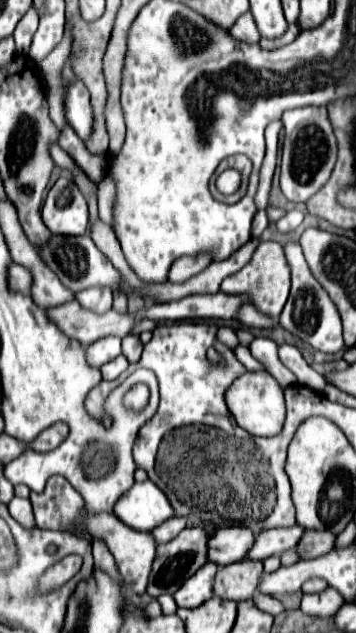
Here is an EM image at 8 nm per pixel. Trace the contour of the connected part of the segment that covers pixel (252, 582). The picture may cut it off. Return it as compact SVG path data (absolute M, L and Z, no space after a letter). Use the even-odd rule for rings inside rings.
M242 559L238 563L220 567L214 581L214 595L236 603L252 599L254 593L258 591L262 573L264 573L262 561L254 559Z

